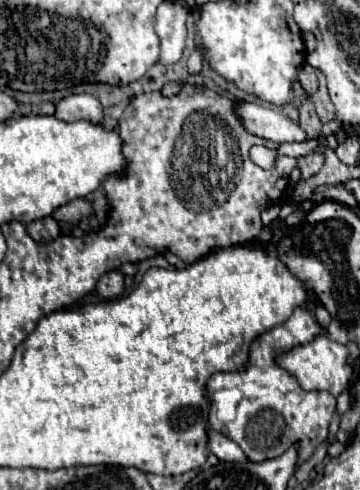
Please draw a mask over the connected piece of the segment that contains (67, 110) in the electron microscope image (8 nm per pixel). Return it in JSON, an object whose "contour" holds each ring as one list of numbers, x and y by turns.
{"contour":[[68,95,68,97,60,99,56,103,54,117,60,121,66,121,66,123,74,123,80,119,102,123,102,119,104,119,102,105,92,95]]}

